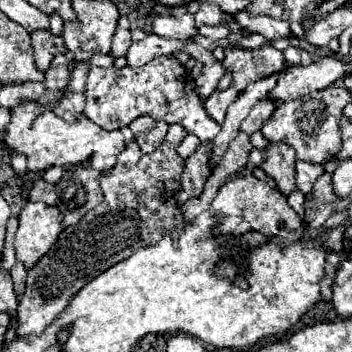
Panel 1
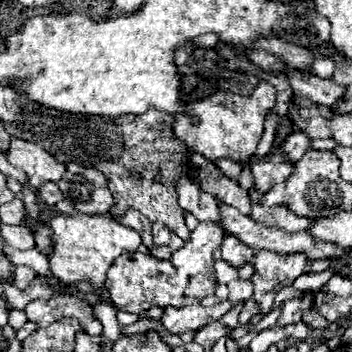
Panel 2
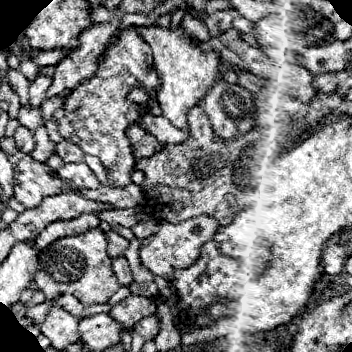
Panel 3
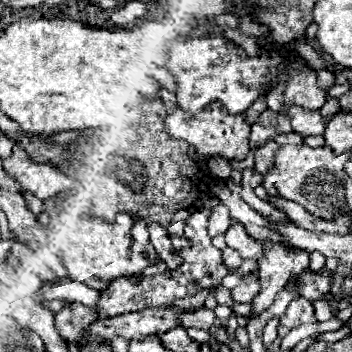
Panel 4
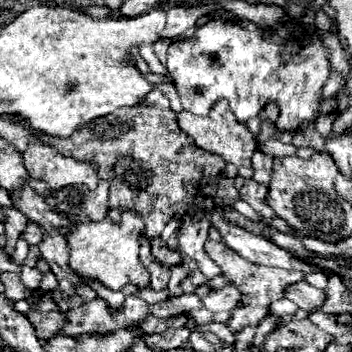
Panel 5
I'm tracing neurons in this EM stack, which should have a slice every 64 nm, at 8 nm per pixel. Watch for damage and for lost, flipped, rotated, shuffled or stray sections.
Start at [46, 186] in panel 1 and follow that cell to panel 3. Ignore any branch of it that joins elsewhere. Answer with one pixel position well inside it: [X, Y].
[248, 81]

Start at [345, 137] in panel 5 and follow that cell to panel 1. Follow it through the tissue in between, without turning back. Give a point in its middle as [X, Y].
[350, 181]

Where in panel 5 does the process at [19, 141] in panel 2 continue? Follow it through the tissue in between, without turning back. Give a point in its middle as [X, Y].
[41, 162]

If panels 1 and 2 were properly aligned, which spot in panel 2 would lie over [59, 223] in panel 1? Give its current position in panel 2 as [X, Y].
[57, 166]

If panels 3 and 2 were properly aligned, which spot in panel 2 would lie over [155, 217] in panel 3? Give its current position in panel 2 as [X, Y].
[205, 172]

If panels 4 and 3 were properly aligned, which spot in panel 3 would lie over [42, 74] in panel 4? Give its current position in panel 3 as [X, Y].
[344, 167]

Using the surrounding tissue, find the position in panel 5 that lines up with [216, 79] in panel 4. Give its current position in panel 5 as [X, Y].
[221, 73]

